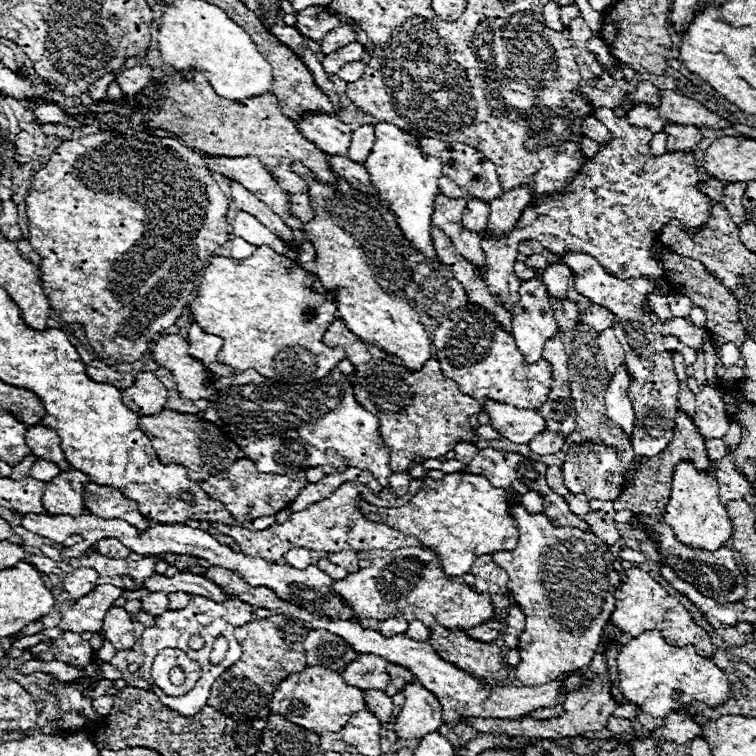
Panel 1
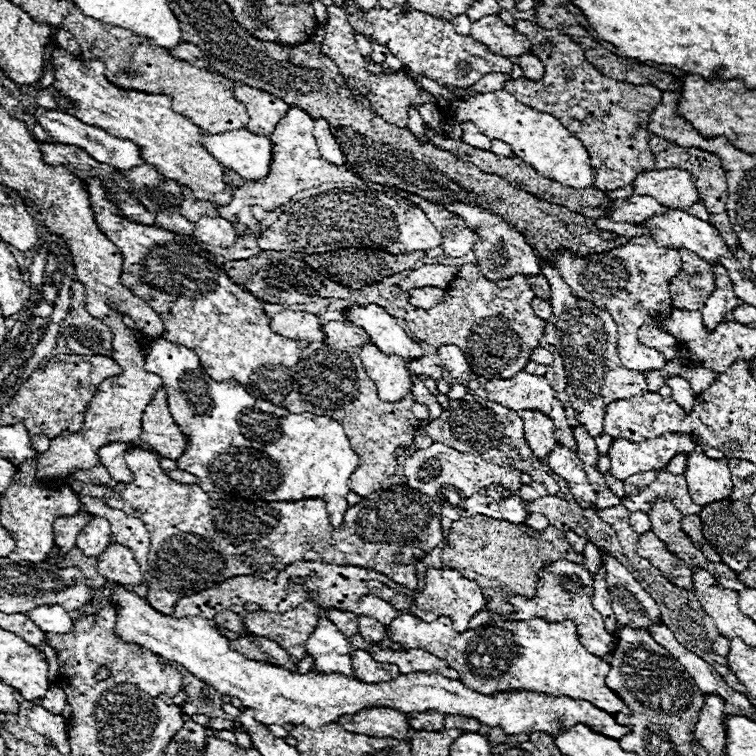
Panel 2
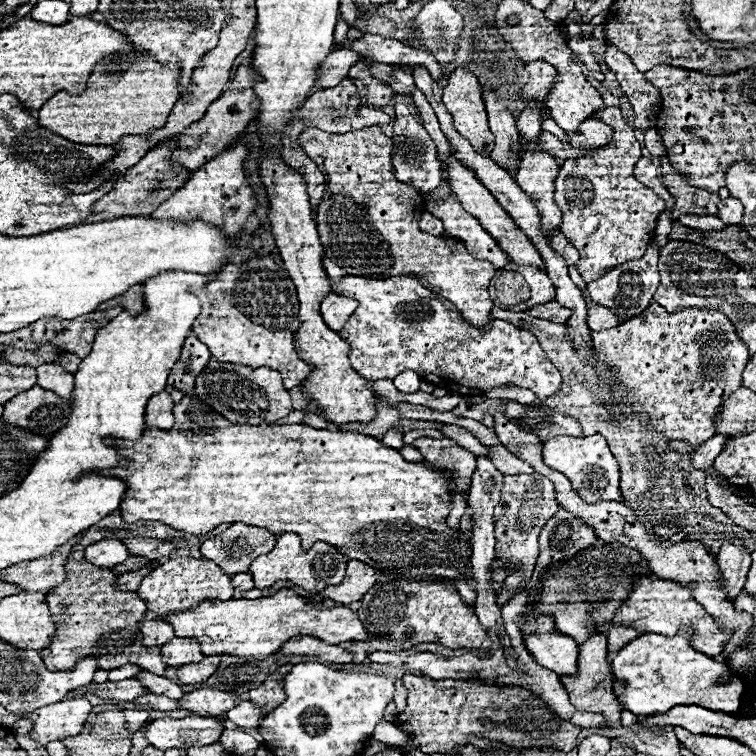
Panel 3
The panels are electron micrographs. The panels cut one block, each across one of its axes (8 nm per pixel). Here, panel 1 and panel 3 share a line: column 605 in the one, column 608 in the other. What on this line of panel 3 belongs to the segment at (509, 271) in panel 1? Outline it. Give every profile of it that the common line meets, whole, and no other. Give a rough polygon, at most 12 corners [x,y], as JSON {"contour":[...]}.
{"contour":[[618,106],[604,150],[564,160],[560,230],[592,282],[642,258],[664,200],[632,176],[640,142]]}

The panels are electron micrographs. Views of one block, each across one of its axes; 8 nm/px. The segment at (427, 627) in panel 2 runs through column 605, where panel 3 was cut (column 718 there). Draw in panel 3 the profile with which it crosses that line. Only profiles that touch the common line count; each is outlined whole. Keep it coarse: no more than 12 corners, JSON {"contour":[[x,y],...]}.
{"contour":[[692,632],[622,646],[620,702],[636,716],[742,708],[744,680],[694,650]]}

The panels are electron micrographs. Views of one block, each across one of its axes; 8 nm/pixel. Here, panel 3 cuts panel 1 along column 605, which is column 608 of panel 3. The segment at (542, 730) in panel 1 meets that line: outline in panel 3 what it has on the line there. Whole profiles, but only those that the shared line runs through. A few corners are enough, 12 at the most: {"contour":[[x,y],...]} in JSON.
{"contour":[[606,636],[578,646],[578,676],[562,676],[570,702],[620,728]]}

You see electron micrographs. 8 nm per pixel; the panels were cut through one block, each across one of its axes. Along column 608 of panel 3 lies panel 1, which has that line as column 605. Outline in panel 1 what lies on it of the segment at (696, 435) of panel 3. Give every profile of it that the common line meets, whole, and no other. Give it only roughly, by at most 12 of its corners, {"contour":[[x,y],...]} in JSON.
{"contour":[[612,328],[598,334],[608,378],[618,366],[626,368],[626,354]]}

